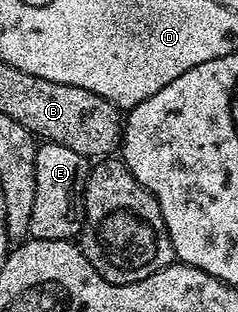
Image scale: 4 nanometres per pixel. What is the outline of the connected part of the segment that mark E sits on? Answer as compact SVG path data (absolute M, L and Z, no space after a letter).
M48 142L37 149L35 158L35 207L31 209L29 236L35 240L73 240L81 235L81 223L85 220L85 180L89 177L90 161L67 146Z

